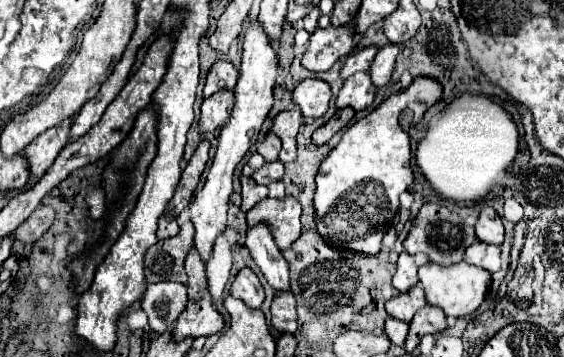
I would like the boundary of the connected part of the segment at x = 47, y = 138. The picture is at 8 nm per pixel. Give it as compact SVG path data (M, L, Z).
M76 115L70 117L70 121L64 121L62 125L48 129L46 133L42 133L42 137L36 137L36 141L24 149L24 153L30 161L30 171L32 171L34 179L38 179L46 173L46 169L54 163L54 159L58 157L62 147L68 143L70 125L74 123L74 119L76 119Z

